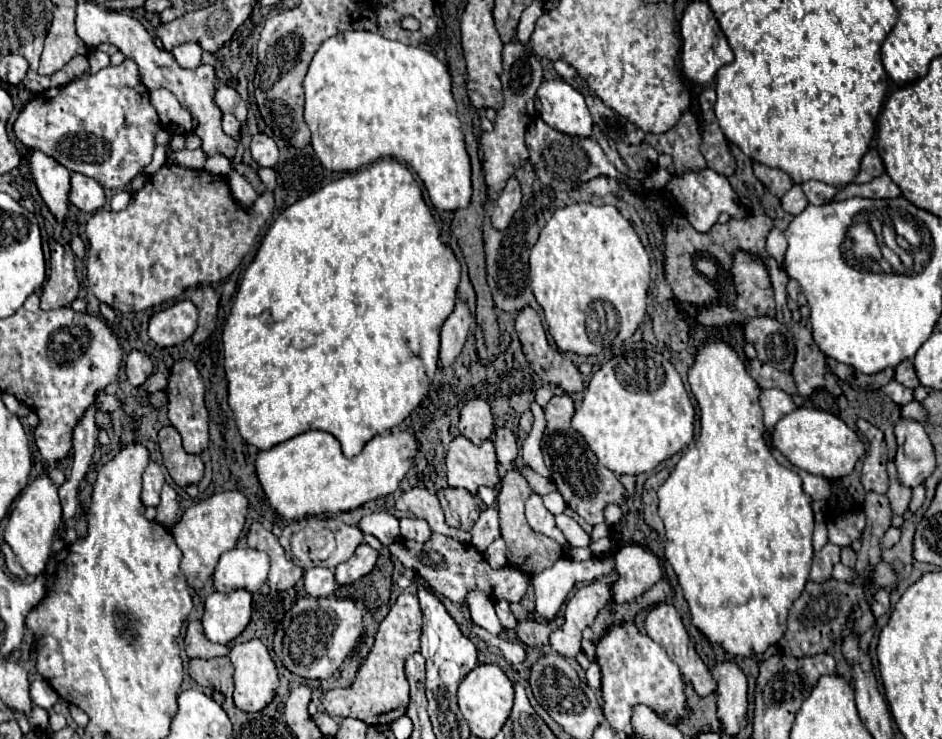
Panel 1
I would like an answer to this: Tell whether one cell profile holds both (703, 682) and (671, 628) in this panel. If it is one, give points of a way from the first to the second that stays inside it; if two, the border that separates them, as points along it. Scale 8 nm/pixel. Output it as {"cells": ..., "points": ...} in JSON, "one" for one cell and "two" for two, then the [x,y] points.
{"cells":"one","points":[[695,671]]}

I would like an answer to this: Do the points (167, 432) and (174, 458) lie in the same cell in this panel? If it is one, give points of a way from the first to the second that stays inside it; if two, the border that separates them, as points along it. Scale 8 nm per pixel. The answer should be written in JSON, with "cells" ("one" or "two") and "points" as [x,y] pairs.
{"cells":"one","points":[[171,444]]}

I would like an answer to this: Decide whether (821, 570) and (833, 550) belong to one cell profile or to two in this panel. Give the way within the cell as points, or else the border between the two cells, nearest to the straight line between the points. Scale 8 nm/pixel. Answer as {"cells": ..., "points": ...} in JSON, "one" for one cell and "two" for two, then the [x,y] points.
{"cells":"one","points":[[826,558]]}

